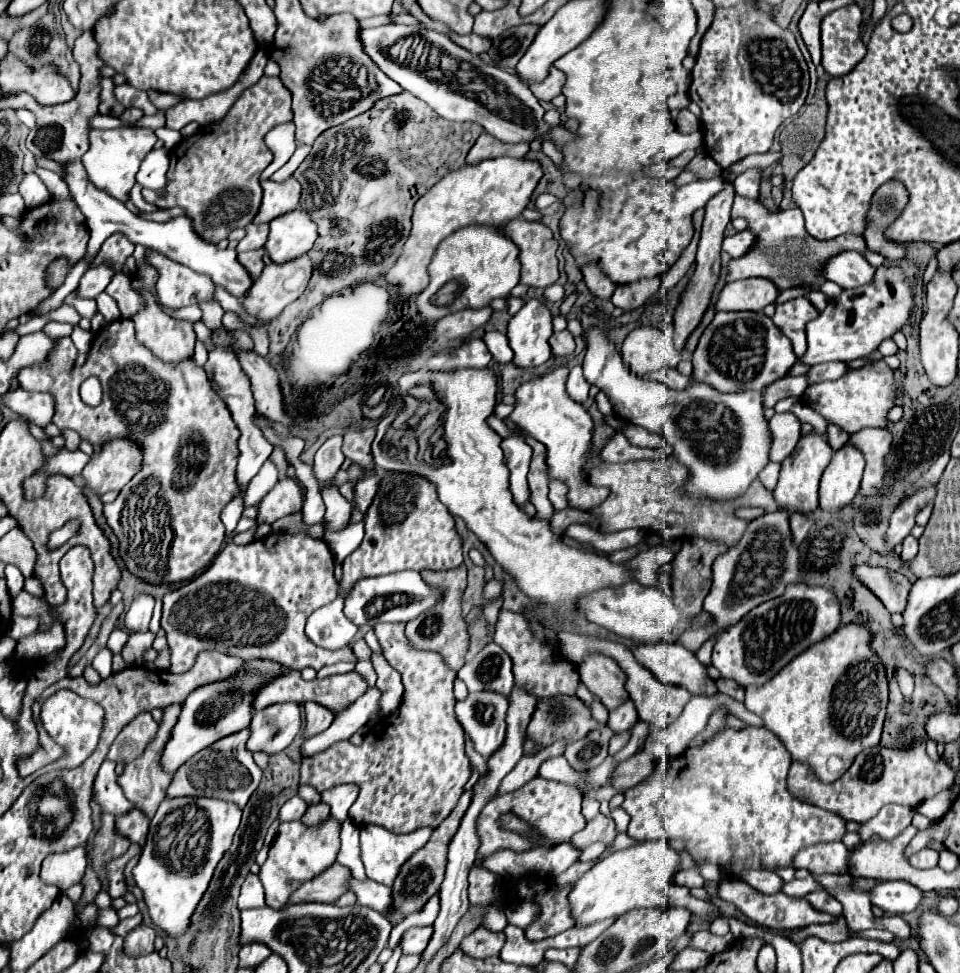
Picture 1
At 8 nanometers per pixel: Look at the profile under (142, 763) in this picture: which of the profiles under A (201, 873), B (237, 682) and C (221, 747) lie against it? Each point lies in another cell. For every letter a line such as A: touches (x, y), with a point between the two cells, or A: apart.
A: touches (157, 807)
B: touches (168, 741)
C: touches (167, 787)

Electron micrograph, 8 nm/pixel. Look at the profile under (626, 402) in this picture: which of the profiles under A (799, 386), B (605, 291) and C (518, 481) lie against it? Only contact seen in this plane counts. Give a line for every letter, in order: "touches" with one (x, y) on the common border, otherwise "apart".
A: touches (762, 400)
B: apart
C: apart

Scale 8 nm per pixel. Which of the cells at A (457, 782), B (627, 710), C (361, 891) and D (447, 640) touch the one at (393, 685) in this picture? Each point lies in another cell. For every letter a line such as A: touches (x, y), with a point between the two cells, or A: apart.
A: touches (401, 682)
B: apart
C: apart
D: apart

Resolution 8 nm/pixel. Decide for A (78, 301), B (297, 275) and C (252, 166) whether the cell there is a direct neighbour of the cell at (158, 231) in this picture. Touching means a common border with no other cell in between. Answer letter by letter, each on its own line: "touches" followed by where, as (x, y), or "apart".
A: touches (67, 295)
B: touches (249, 289)
C: touches (198, 234)

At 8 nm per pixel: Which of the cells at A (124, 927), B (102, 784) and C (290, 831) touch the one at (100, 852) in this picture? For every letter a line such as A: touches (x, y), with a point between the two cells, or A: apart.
A: apart
B: touches (110, 813)
C: apart

